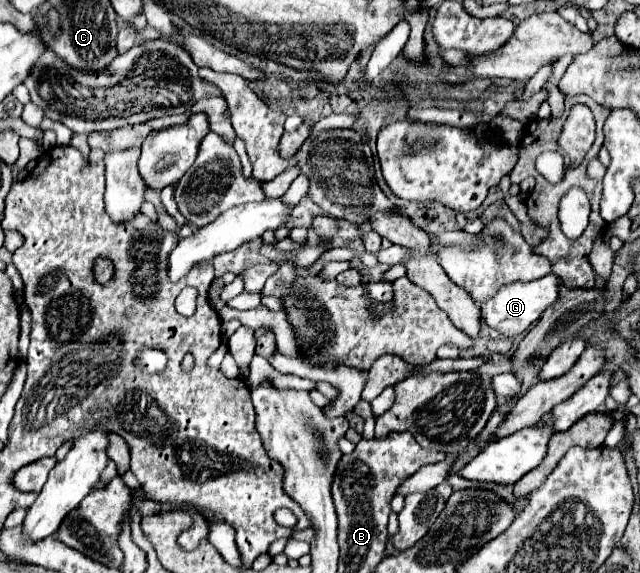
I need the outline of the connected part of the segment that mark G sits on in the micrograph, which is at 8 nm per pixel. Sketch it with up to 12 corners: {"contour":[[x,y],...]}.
{"contour":[[561,278],[503,286],[481,318],[503,336],[525,332],[553,302]]}

